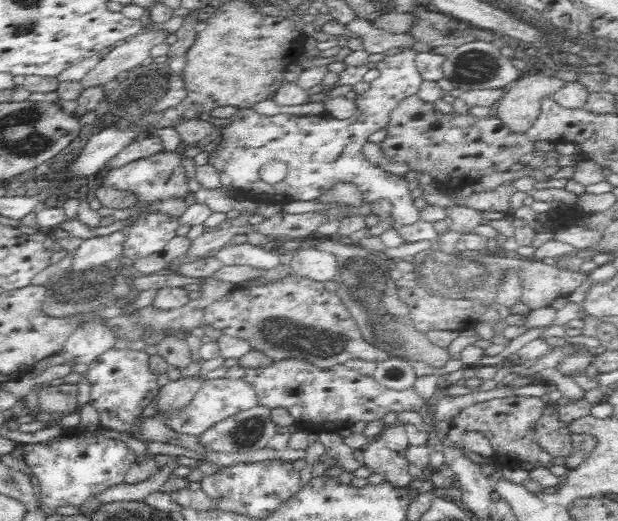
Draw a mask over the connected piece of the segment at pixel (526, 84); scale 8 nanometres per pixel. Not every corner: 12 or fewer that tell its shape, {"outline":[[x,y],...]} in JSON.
{"outline":[[529,75],[505,89],[497,117],[526,133],[564,79]]}

